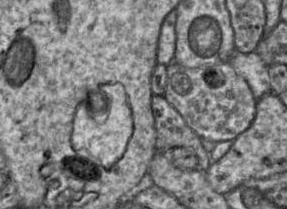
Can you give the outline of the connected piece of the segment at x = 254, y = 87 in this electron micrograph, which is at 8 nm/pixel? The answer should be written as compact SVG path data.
M255 51L235 52L228 63L246 80L256 100L271 92L268 66Z

